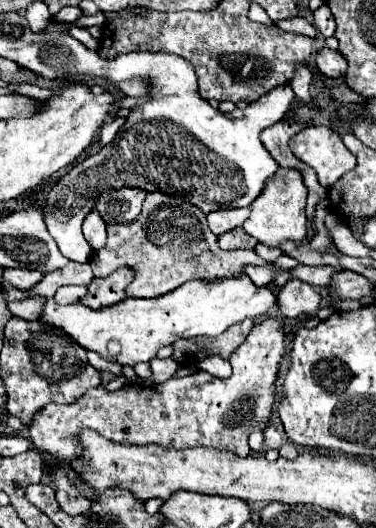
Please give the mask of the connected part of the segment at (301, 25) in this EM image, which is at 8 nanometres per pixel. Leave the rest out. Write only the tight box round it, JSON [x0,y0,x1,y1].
[276,17,316,37]

